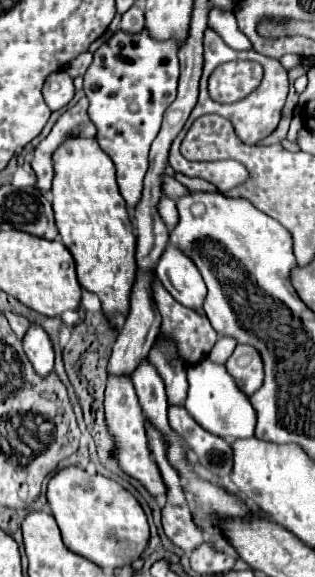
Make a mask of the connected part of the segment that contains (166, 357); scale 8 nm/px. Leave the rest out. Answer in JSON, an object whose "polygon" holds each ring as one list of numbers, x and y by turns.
{"polygon":[[162,342,156,348,152,346,148,360,158,370,158,374,166,384,168,404,184,404,186,388,188,388,186,366,180,360,176,360,174,346,168,342]]}

